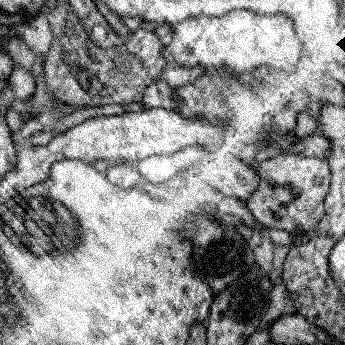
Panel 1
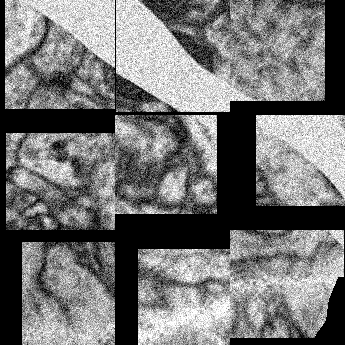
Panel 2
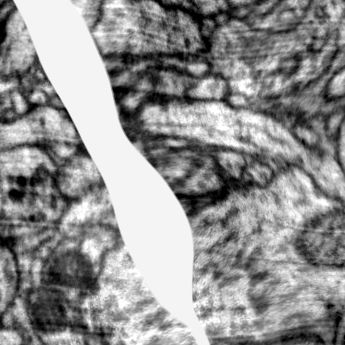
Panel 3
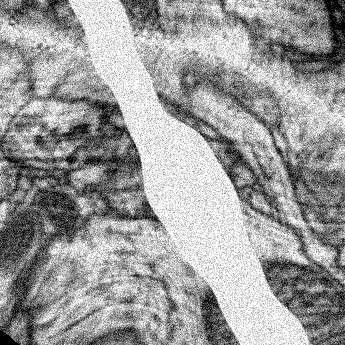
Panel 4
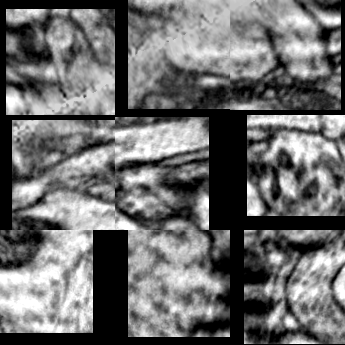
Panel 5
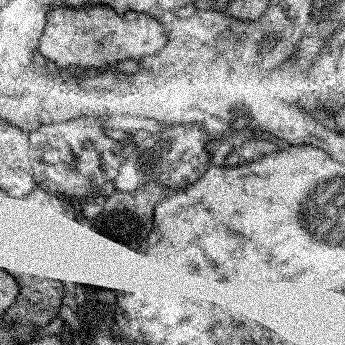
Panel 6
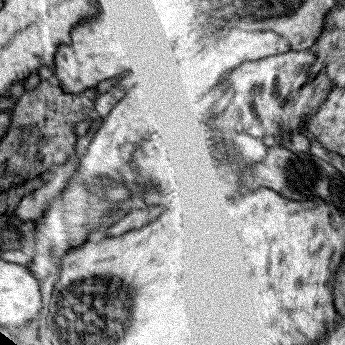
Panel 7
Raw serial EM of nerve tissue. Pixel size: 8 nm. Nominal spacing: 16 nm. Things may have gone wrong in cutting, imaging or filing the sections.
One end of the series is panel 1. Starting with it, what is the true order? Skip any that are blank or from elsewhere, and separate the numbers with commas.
1, 2, 3, 4, 5, 6, 7

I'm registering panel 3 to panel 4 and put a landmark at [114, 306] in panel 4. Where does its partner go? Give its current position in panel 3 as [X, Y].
[180, 332]

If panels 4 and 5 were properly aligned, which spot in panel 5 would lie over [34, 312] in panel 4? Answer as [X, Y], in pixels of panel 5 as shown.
[196, 321]

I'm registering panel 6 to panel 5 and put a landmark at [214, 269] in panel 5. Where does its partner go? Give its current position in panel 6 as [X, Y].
[148, 241]

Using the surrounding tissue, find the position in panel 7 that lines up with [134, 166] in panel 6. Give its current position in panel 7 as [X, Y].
[236, 142]

